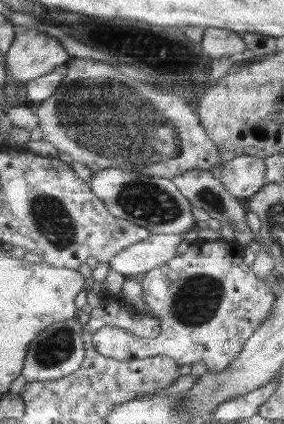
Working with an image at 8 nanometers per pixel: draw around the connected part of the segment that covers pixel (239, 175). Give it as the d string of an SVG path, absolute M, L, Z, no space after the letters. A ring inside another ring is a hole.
M245 155L223 162L220 181L235 198L250 198L267 184L265 161Z

